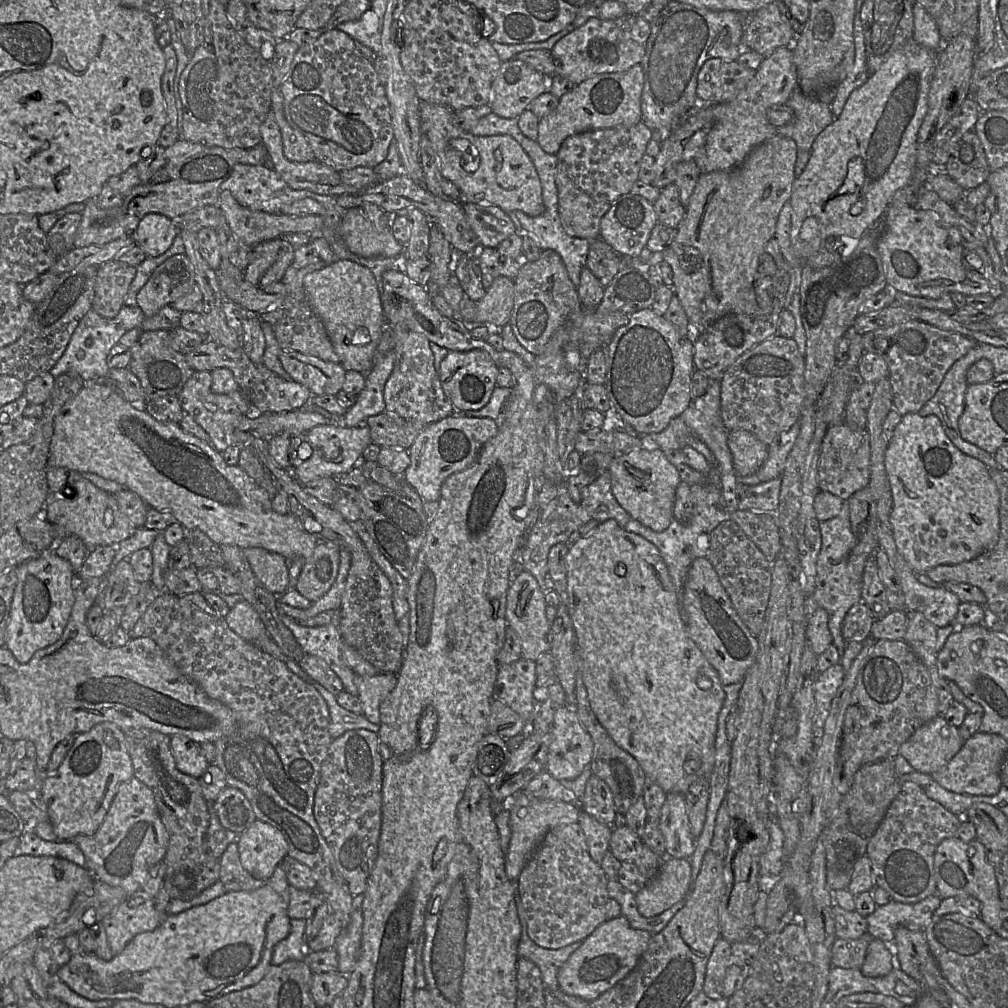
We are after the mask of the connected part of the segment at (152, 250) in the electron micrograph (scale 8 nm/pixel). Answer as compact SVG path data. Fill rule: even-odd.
M158 213L146 214L136 229L133 239L147 257L166 252L179 234L176 221Z

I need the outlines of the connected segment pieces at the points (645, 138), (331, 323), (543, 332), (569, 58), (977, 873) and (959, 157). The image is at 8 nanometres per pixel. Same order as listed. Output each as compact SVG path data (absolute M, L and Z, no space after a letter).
M642 121L632 126L617 126L581 132L567 137L557 152L558 212L561 225L572 237L594 241L599 238L600 221L611 205L621 196L630 193L638 180L641 159L654 131Z
M335 259L333 263L308 273L304 277L303 286L310 308L323 322L341 365L345 370L368 373L373 367L373 357L386 324L381 296L370 269L351 260Z
M551 249L542 250L535 261L524 261L514 278L514 303L510 325L519 343L535 356L546 348L554 333L565 321L583 309L577 288L569 278L560 255Z
M627 13L611 20L591 18L561 38L551 49L555 64L554 75L578 85L594 75L626 71L641 63L650 32L650 22L639 14Z
M959 837L944 839L934 854L934 875L936 895L941 899L958 896L972 896L981 902L981 920L994 931L1002 927L1000 912L1003 909L995 869L987 859L987 849L974 839L964 842Z
M974 130L965 133L946 164L947 173L965 190L977 187L991 173L985 151Z

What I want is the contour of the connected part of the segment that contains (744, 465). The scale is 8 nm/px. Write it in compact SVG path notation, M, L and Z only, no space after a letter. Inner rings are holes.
M745 430L729 431L727 445L737 476L745 477L755 473L768 457L768 445Z

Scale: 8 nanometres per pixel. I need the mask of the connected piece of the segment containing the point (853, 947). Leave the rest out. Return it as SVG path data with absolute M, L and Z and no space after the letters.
M867 932L857 939L837 938L831 949L832 966L860 970L873 939Z

